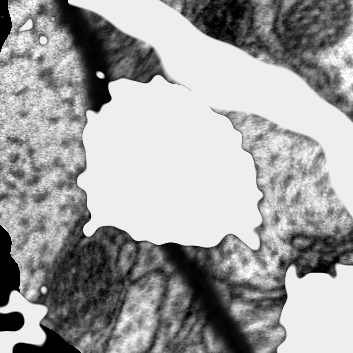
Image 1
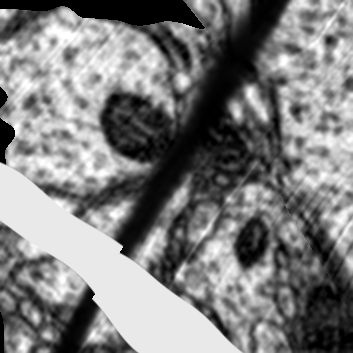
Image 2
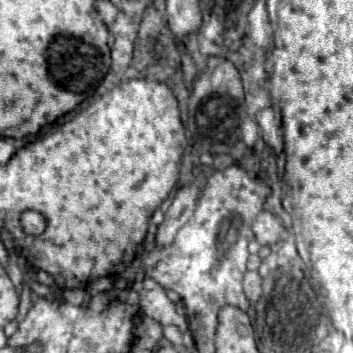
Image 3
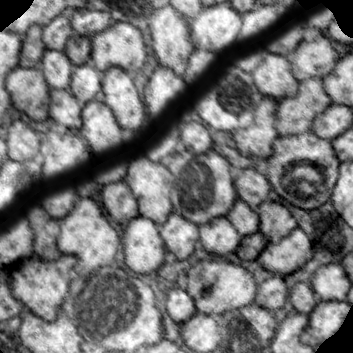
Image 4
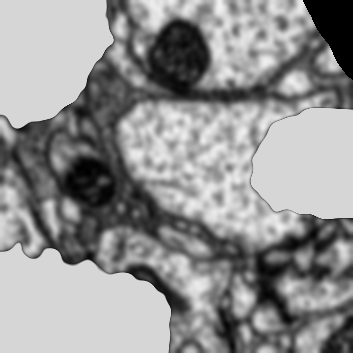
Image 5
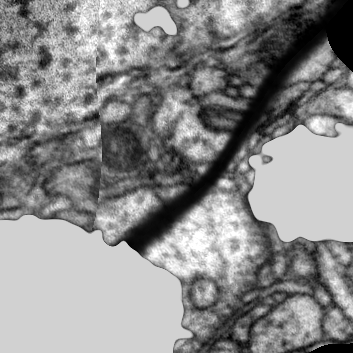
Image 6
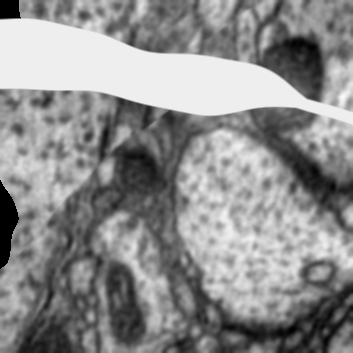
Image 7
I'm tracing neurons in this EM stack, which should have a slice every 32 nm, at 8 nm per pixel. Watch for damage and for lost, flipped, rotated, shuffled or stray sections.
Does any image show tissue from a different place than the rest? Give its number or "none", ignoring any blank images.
4

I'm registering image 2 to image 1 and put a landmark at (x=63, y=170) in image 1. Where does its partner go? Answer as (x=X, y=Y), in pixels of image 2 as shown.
(x=329, y=176)

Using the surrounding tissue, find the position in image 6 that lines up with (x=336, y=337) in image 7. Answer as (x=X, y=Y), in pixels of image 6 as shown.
(x=286, y=306)

